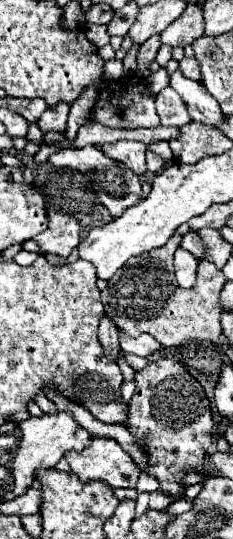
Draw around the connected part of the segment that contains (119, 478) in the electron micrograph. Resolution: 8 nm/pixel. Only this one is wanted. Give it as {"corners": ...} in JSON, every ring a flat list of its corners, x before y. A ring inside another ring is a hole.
{"corners":[[105,437,93,439,91,447,87,447,85,451,65,453,65,459,81,481,101,479,113,489,135,489,141,475,141,469,133,463,129,453,125,453,119,443]]}

